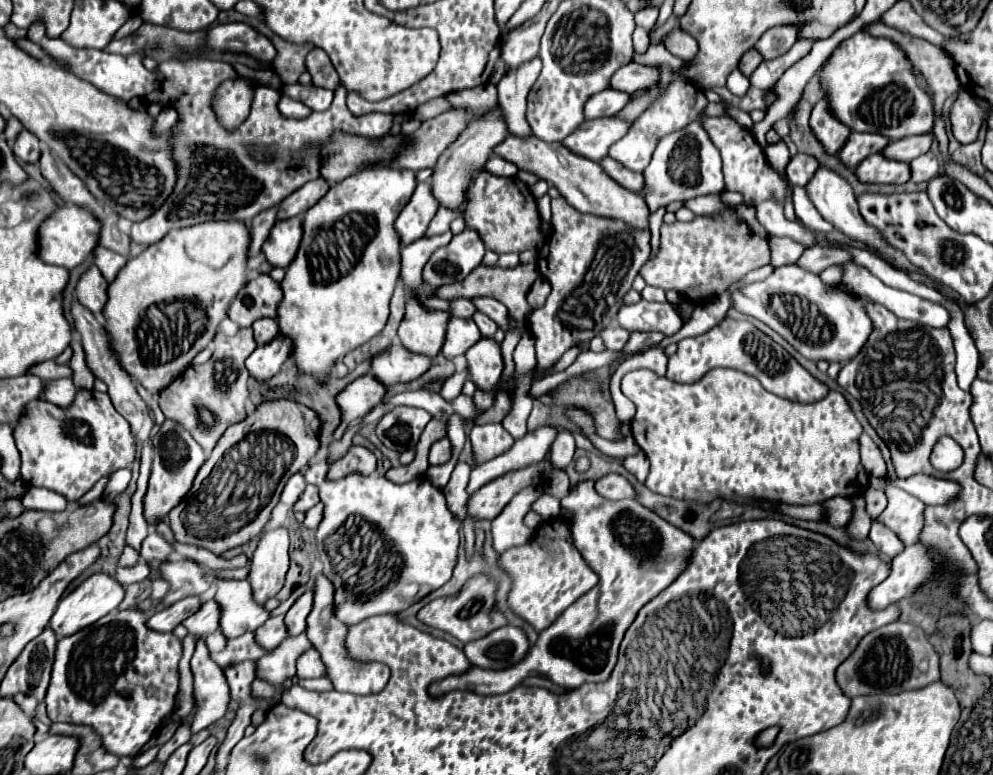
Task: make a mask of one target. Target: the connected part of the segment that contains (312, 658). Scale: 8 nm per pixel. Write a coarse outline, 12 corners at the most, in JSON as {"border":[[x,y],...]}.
{"border":[[316,649],[296,663],[298,677],[326,677],[326,665]]}

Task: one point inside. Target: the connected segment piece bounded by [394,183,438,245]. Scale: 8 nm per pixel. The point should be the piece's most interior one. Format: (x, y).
(411, 223)

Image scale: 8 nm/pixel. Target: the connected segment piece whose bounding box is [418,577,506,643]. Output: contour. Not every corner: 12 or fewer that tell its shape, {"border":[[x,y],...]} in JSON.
{"border":[[474,577],[456,597],[418,611],[462,643],[506,625],[494,583]]}

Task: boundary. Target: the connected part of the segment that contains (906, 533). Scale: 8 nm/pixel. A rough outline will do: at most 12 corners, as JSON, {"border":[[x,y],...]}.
{"border":[[888,487],[888,507],[876,521],[894,531],[904,549],[922,545],[924,503]]}

